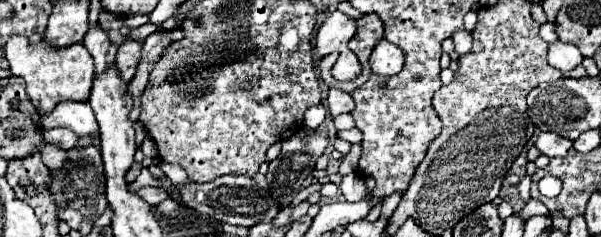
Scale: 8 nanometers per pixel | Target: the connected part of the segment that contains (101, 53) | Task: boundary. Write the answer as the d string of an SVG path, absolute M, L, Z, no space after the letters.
M101 26L97 28L91 28L87 34L85 34L85 40L83 40L85 48L89 50L89 54L93 56L95 60L95 76L101 76L111 64L113 64L113 56L109 52L109 38L107 34L101 30Z

